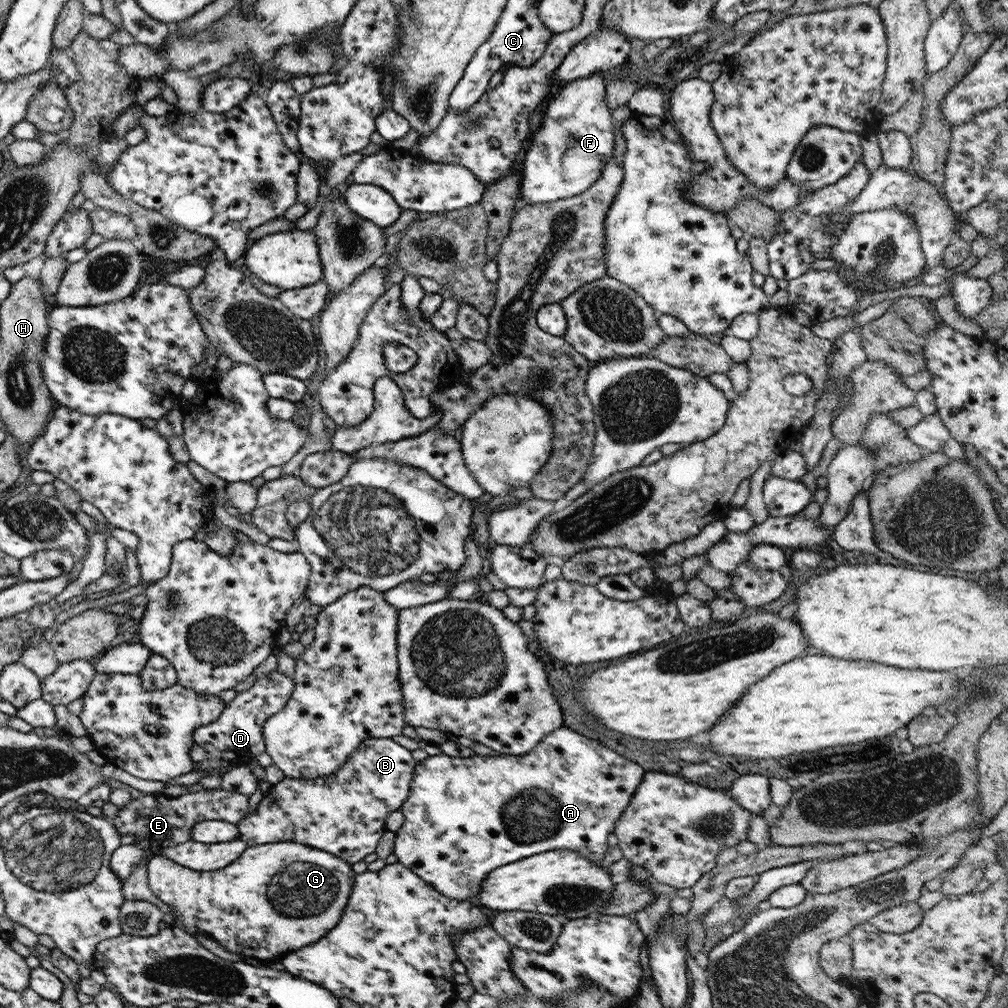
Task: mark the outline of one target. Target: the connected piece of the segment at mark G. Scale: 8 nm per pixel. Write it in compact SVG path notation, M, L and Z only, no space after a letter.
M272 842L267 844L258 844L249 846L240 854L240 856L223 869L209 870L205 872L197 872L196 870L187 869L183 866L175 864L164 858L162 855L153 856L147 862L146 877L150 891L167 906L173 908L173 912L177 915L174 918L173 926L181 927L186 933L195 936L203 934L207 938L220 944L225 950L237 954L241 960L244 958L254 958L268 964L276 964L278 960L283 958L287 953L297 951L303 946L307 946L321 937L324 937L336 922L339 920L341 912L343 912L349 893L351 892L352 882L356 874L351 870L343 860L336 858L324 850L317 850L312 846L305 846L296 842Z

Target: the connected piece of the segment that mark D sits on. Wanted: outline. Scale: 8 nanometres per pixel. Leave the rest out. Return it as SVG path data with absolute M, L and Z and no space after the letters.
M276 669L269 675L256 678L249 689L237 692L225 705L221 715L211 724L199 726L192 733L192 741L210 754L210 758L226 760L230 764L250 764L257 754L264 752L262 737L263 724L268 717L283 708L293 690L293 681L289 676L279 674Z

